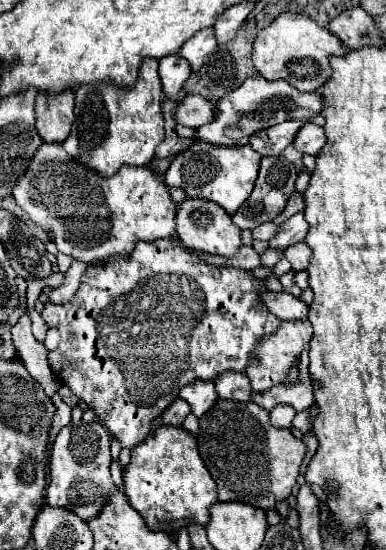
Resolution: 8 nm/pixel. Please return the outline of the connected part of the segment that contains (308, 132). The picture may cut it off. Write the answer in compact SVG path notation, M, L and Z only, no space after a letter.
M310 121L310 123L306 123L298 131L298 135L296 135L296 139L294 139L292 145L294 145L296 151L300 151L304 155L318 155L320 153L320 147L324 147L324 143L326 143L324 129Z

